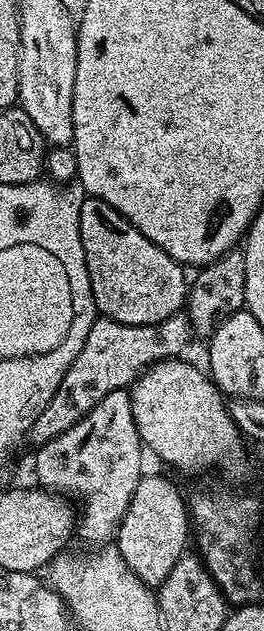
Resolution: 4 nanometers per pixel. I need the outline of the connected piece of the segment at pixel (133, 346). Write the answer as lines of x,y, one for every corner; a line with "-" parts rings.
183,312
148,326
121,324
112,318
96,317
95,323
87,327
85,344
81,344
77,360
69,364
69,372
65,372
61,384
57,384
53,400
45,404
45,412
41,412
33,424
29,435
32,447
44,446
49,440
61,436
61,432
73,428
73,424
97,408
97,404
101,404
109,392
134,386
137,379
153,364
180,357
190,342
193,342
191,322

